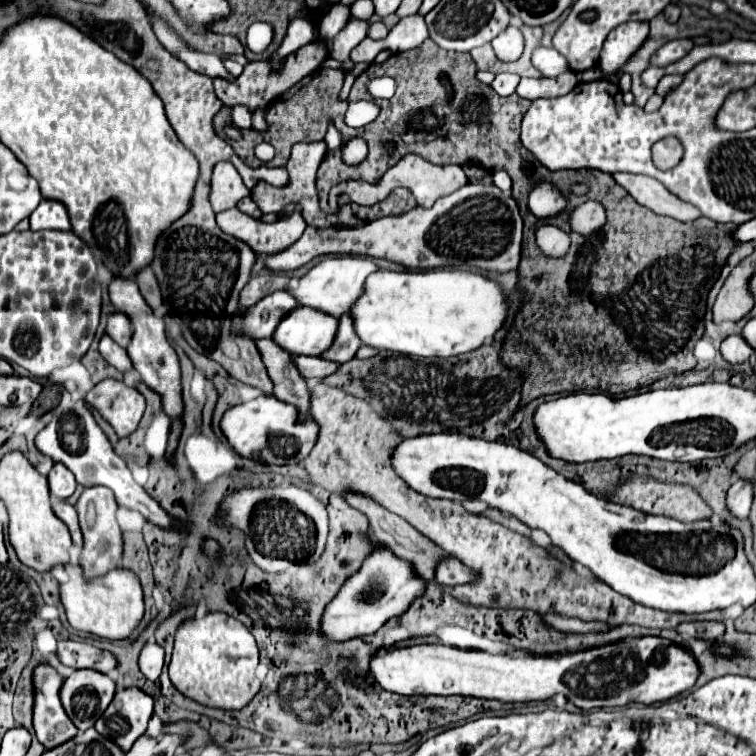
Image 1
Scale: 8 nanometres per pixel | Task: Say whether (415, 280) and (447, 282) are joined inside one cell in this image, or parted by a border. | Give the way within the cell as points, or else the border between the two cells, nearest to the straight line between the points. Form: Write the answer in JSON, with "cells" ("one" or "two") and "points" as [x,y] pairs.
{"cells":"one","points":[[431,282]]}

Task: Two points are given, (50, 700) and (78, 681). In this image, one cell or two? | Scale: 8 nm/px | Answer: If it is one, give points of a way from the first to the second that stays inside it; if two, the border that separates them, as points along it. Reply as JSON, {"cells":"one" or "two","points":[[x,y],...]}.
{"cells":"two","points":[[66,675],[64,684],[60,689],[60,699],[64,706],[64,711],[66,711],[72,723],[79,729],[79,732]]}

